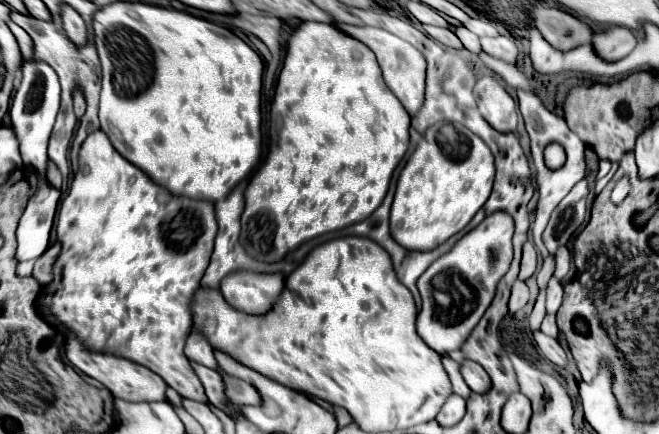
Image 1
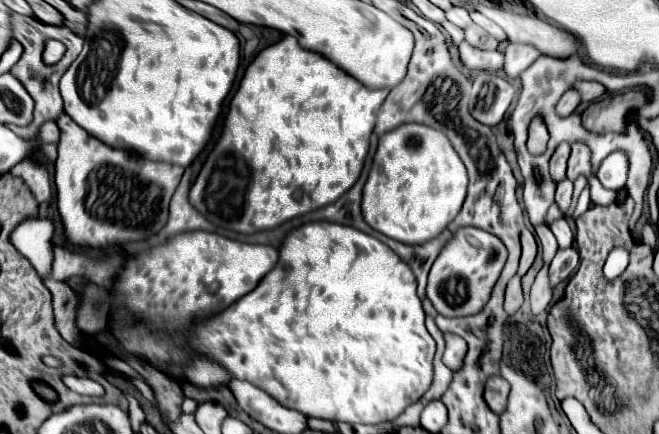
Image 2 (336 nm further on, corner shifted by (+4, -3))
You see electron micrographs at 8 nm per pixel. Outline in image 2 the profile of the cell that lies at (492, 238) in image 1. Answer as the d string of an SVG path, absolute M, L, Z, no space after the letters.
M462 227L444 245L428 273L426 295L434 309L444 317L476 315L490 299L490 291L506 263L506 247L498 237L478 227Z

